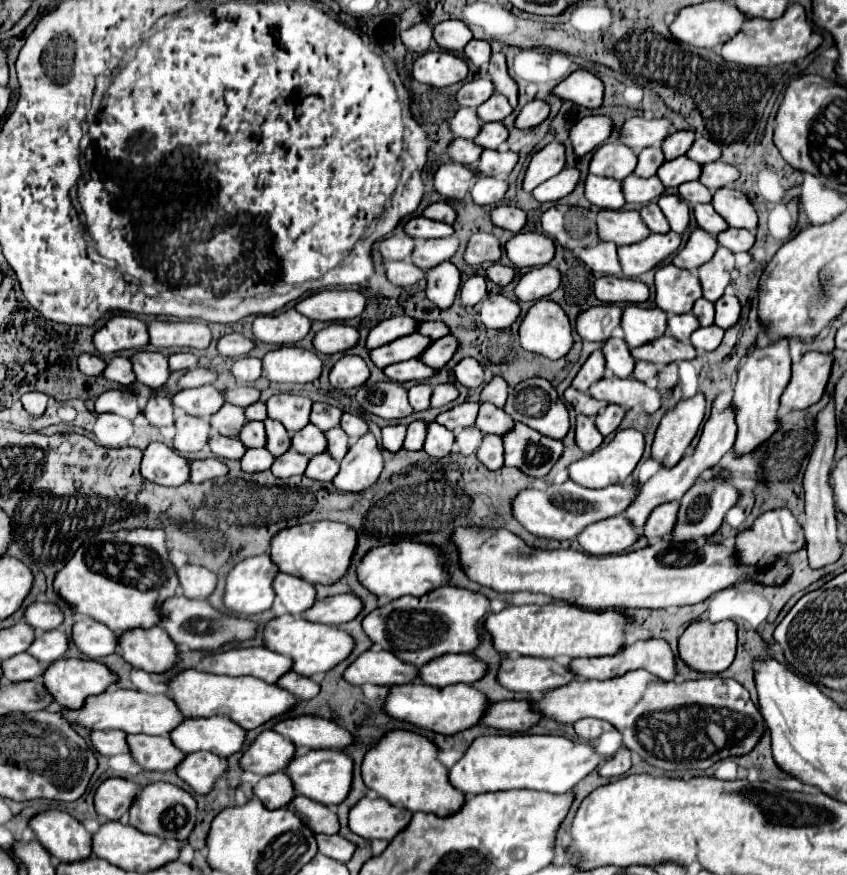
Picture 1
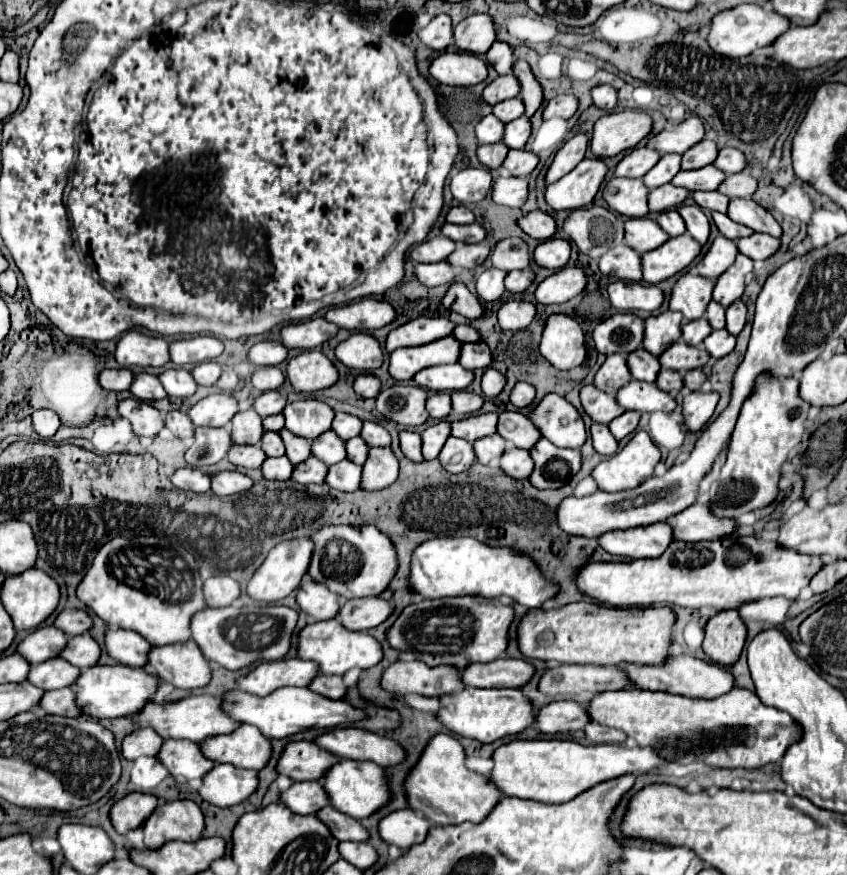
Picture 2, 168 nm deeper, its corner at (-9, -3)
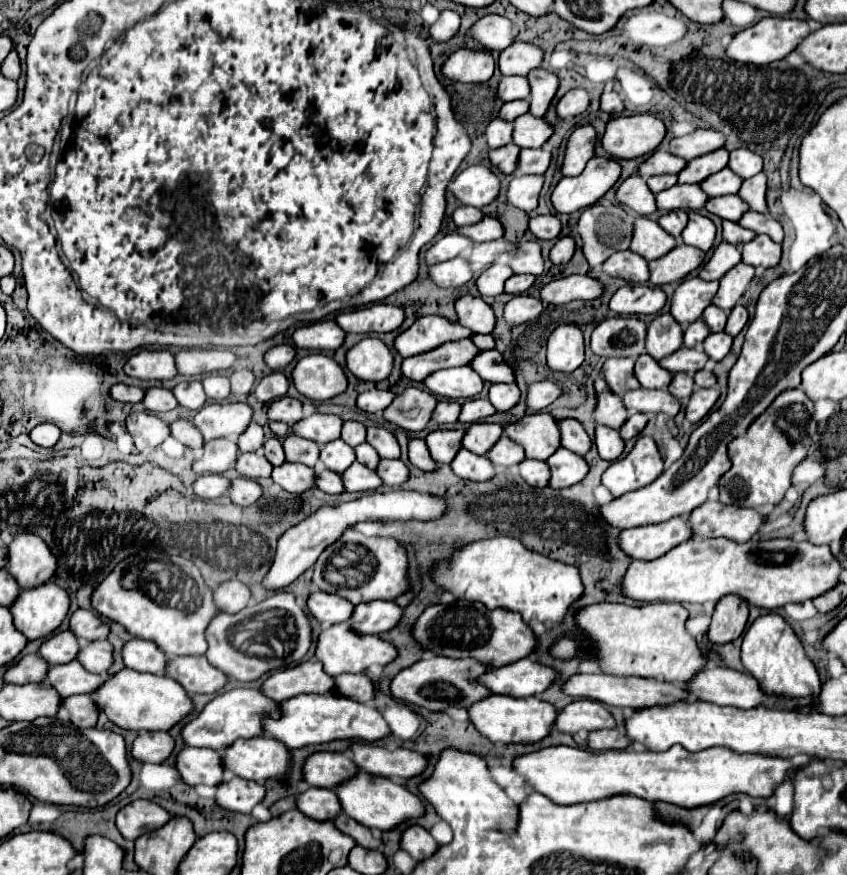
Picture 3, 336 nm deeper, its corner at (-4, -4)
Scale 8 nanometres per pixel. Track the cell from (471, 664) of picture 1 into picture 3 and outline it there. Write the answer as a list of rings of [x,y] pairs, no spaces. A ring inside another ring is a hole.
[[[523,658],[503,668],[491,668],[485,676],[481,676],[481,684],[493,690],[493,694],[529,698],[541,696],[557,680],[557,676],[559,672],[551,666],[543,666],[539,662],[533,662],[531,658]]]

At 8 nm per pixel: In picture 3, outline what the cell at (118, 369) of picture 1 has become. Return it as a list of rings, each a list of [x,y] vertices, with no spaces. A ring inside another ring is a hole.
[[[151,388],[151,390],[145,392],[143,406],[145,406],[149,412],[169,412],[169,410],[175,410],[175,408],[179,406],[179,402],[177,402],[177,398],[173,396],[171,390]]]

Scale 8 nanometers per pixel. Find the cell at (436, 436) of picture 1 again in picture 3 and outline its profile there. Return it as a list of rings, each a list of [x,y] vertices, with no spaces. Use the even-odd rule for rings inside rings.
[[[461,448],[461,452],[455,456],[451,468],[457,476],[473,482],[485,482],[495,476],[493,462],[487,460],[487,456],[473,456],[473,452],[465,448]]]

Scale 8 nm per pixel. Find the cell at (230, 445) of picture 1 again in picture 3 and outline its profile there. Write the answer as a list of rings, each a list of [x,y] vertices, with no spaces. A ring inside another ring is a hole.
[[[253,452],[253,454],[241,454],[235,468],[245,478],[269,478],[273,464],[263,456],[263,452]]]

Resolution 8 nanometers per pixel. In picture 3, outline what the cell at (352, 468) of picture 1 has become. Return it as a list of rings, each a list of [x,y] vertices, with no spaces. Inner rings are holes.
[[[381,460],[377,474],[381,476],[385,486],[399,488],[405,480],[409,480],[409,468],[401,460]]]

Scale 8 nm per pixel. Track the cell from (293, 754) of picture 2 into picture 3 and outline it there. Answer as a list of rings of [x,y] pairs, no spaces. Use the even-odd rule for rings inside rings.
[[[317,752],[311,754],[303,766],[303,776],[309,786],[337,788],[345,780],[357,776],[361,770],[347,754]]]

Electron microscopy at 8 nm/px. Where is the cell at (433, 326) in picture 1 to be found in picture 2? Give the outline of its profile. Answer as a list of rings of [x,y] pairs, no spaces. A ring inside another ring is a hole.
[[[456,325],[454,331],[452,331],[452,335],[454,335],[458,341],[462,341],[462,343],[474,343],[474,341],[480,341],[478,331],[476,331],[474,327],[470,327],[470,325]]]

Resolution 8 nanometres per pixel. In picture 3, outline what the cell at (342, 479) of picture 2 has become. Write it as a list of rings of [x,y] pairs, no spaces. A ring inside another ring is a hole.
[[[353,462],[343,474],[343,484],[347,488],[347,492],[371,492],[371,490],[377,490],[383,486],[381,478],[377,476],[377,472],[365,468],[363,464],[359,462]]]

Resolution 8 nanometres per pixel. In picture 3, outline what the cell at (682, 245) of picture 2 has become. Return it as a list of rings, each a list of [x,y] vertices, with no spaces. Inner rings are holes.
[[[679,242],[677,248],[673,248],[663,258],[649,262],[649,270],[651,270],[649,282],[655,286],[677,282],[685,278],[689,272],[693,272],[695,268],[699,268],[703,260],[705,260],[705,252]]]

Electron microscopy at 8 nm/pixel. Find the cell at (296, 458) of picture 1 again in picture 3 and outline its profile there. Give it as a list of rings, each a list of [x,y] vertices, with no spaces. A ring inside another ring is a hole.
[[[321,470],[321,476],[317,476],[317,488],[327,494],[343,494],[345,492],[341,476],[331,470]]]

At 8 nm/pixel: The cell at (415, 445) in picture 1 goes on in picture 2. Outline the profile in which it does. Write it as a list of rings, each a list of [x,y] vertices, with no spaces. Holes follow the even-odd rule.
[[[440,421],[440,423],[424,429],[422,431],[424,459],[436,459],[448,437],[450,437],[450,423],[448,421]]]

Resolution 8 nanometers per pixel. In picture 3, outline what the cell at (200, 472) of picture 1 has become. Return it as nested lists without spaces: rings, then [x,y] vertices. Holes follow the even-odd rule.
[[[249,478],[233,480],[233,492],[229,492],[231,502],[235,502],[239,506],[251,506],[261,496],[263,496],[263,488],[255,480],[249,480]]]

